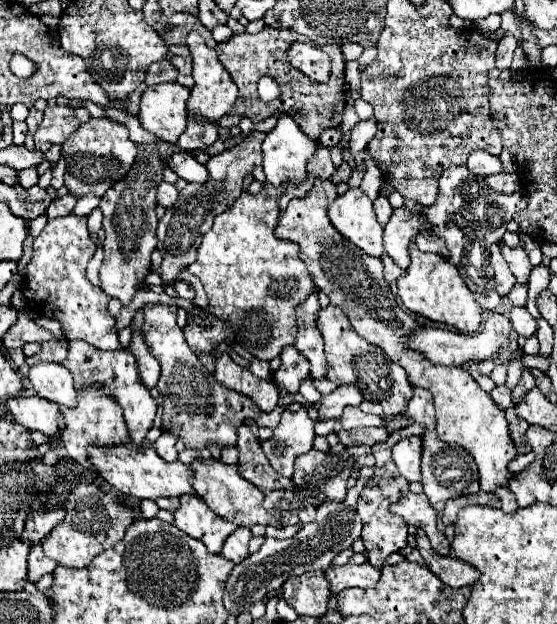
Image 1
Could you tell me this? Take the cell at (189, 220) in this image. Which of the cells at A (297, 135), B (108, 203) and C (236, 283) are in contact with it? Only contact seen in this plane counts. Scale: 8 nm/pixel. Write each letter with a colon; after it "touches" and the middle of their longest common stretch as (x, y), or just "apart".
A: touches (261, 150)
B: touches (156, 234)
C: touches (211, 227)

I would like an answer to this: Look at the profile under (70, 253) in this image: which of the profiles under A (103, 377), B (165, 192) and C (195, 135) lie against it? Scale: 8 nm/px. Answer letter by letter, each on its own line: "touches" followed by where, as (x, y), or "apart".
A: touches (95, 347)
B: apart
C: apart

